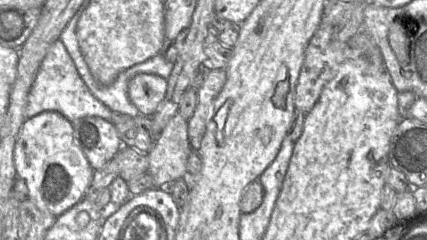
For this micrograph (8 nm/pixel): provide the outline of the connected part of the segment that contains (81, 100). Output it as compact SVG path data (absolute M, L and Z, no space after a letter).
M60 38L50 47L41 63L28 95L25 118L34 117L45 111L58 112L72 123L88 116L111 121L114 116L114 113L97 100L86 86Z

